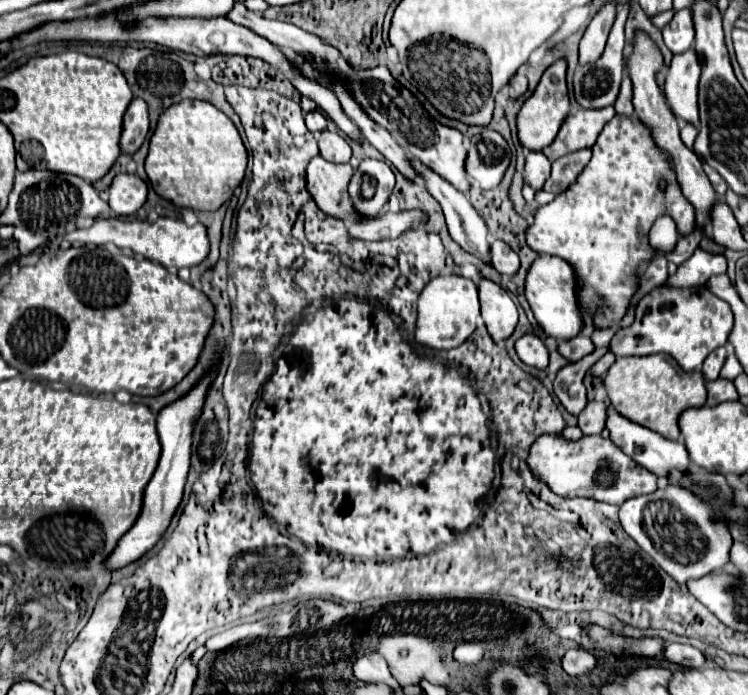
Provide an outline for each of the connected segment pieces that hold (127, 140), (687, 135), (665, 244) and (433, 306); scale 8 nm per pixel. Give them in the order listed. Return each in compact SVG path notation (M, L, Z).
M134 98L124 114L124 126L122 126L122 138L120 138L120 150L122 154L134 154L150 128L150 120L148 120L148 106L144 100Z
M684 124L682 128L680 128L680 136L682 136L682 142L690 148L690 150L694 150L694 138L696 138L696 128L694 126L690 126L690 124Z
M662 214L662 218L658 218L650 230L650 246L658 250L672 250L676 240L678 240L678 230L674 220L668 214Z
M460 274L436 276L432 278L420 294L418 300L418 322L416 322L416 342L436 348L448 350L460 346L476 328L476 320L480 316L478 302L478 284Z

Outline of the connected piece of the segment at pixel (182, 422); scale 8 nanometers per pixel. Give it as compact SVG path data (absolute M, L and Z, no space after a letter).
M208 374L204 376L204 382L198 382L190 392L188 396L184 396L182 400L166 406L160 410L158 418L156 418L156 424L158 424L158 436L160 436L160 446L162 446L162 456L160 456L160 462L158 462L158 468L152 476L152 480L148 482L146 490L144 490L144 504L142 504L142 512L136 520L136 524L128 530L128 534L124 534L116 546L116 550L108 556L106 560L106 566L108 568L122 568L134 560L138 560L142 554L146 554L162 536L162 532L168 528L178 504L180 504L180 498L182 498L182 488L184 488L184 482L186 482L186 474L188 474L188 468L190 468L190 446L192 446L192 430L194 430L194 422L196 418L200 416L200 408L204 404L204 394L206 394L206 388L208 388L208 382L212 380L214 376Z

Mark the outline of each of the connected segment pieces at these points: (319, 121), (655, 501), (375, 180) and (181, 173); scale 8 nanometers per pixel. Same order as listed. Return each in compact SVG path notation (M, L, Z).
M308 112L306 114L306 126L308 126L308 130L310 132L324 132L324 128L328 128L328 120L326 120L326 116L324 114L320 114L320 112Z
M668 484L652 494L630 498L620 506L620 522L626 534L676 582L702 578L728 564L732 536L728 534L726 516L716 516L716 510L708 502L700 502L696 494L682 486Z
M366 158L350 180L350 196L354 208L364 218L376 218L394 190L394 172L386 162Z
M184 100L180 104L166 108L164 114L160 114L156 130L150 138L150 152L146 156L146 174L150 178L154 192L174 202L176 206L194 208L194 210L218 210L232 196L234 188L240 186L244 178L246 162L248 162L248 154L232 120L208 102Z

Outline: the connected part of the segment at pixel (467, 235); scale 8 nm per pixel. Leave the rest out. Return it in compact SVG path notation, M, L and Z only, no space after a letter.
M412 158L412 160L410 160L410 166L412 166L414 172L418 174L418 178L420 178L422 184L426 186L426 190L432 194L432 198L438 200L438 204L442 206L444 216L446 216L446 224L448 224L448 232L450 232L452 240L458 242L468 254L472 254L472 256L476 256L478 260L490 264L490 256L488 256L488 252L490 252L488 240L490 240L490 238L488 238L486 224L484 224L484 220L480 218L480 214L472 208L472 204L468 202L468 198L466 198L464 194L460 194L450 182L444 182L444 178L436 176L434 170L428 170L420 160L414 160L414 158Z

